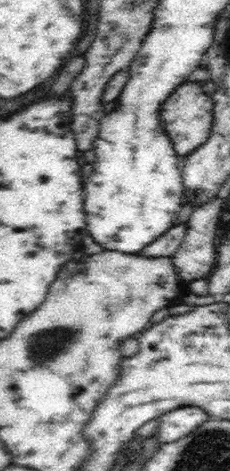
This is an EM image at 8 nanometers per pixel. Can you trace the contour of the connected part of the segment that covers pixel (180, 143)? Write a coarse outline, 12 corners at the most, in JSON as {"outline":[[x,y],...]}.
{"outline":[[183,82],[160,106],[180,158],[207,142],[213,101]]}

